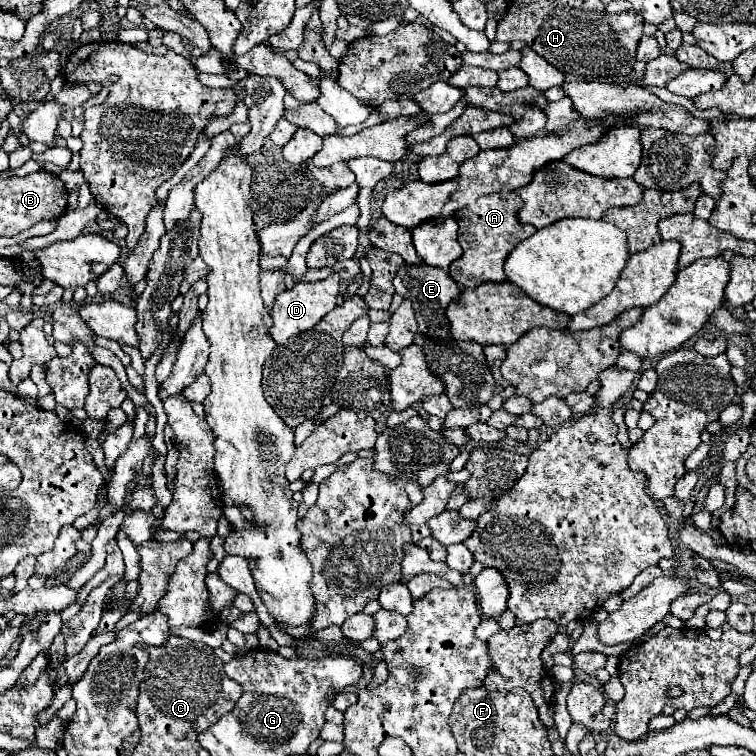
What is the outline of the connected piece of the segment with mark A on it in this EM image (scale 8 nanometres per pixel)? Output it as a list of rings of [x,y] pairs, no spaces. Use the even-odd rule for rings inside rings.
[[[506,191],[506,193],[492,193],[492,195],[484,195],[480,199],[478,205],[474,207],[466,207],[456,215],[456,221],[460,225],[460,235],[458,235],[458,243],[462,245],[464,253],[460,259],[456,259],[450,265],[450,277],[464,285],[464,287],[478,287],[484,281],[504,281],[504,259],[508,257],[508,253],[524,239],[528,239],[530,235],[536,233],[536,229],[532,225],[524,225],[518,221],[516,211],[520,209],[522,199],[518,197],[518,193],[514,191]]]

